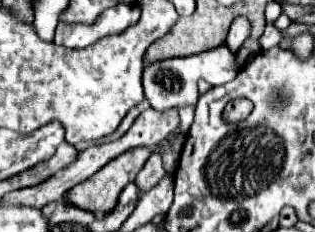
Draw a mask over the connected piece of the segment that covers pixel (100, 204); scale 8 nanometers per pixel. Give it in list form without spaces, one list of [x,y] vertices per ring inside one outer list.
[[[141,146],[141,148],[133,148],[133,150],[127,150],[123,154],[119,154],[115,160],[111,160],[109,164],[105,164],[99,172],[95,172],[95,176],[87,178],[83,184],[77,184],[75,188],[71,188],[71,192],[67,192],[67,200],[79,208],[85,208],[97,216],[101,214],[107,214],[115,208],[117,204],[117,198],[119,198],[119,192],[135,180],[139,168],[143,168],[143,164],[147,162],[147,156],[151,156],[153,148],[147,148],[147,146]]]

